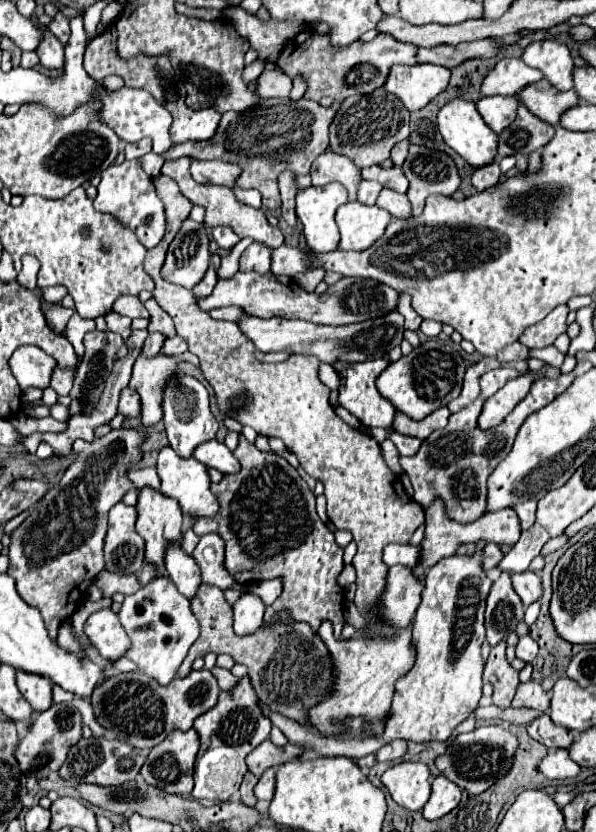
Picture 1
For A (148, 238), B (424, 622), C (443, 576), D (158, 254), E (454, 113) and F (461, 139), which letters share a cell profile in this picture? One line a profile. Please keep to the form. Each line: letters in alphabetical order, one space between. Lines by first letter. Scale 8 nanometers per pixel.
A
B C
D
E F

